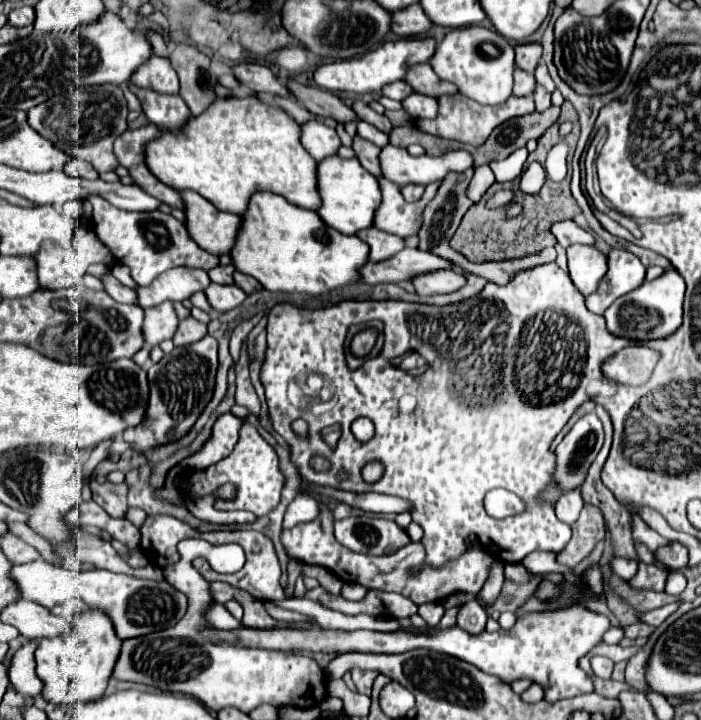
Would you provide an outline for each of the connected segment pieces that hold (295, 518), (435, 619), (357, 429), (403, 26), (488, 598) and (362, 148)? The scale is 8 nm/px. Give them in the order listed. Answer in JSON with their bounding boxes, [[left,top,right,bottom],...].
[[283,493,317,529],[419,603,445,627],[351,419,373,441],[391,5,431,37],[477,561,505,609],[353,135,381,177]]

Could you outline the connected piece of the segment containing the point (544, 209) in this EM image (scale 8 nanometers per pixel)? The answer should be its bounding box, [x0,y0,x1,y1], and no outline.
[451,177,581,263]

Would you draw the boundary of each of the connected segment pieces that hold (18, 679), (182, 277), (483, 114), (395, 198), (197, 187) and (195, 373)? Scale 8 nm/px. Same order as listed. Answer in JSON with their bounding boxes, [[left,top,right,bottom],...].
[[11,639,43,697],[135,267,211,309],[415,95,535,145],[373,177,427,237],[145,95,321,215],[123,335,217,451]]

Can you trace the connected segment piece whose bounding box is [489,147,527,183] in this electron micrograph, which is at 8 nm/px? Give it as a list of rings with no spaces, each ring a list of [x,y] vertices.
[[[517,149],[513,151],[509,157],[505,159],[499,159],[499,161],[491,161],[489,167],[495,175],[495,181],[497,183],[507,183],[507,181],[513,181],[517,179],[521,173],[523,173],[523,165],[525,165],[525,159],[527,159],[527,149]]]

